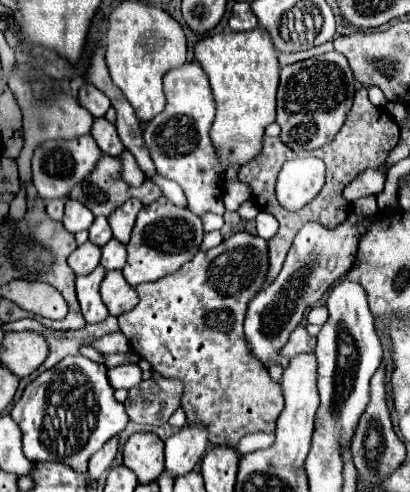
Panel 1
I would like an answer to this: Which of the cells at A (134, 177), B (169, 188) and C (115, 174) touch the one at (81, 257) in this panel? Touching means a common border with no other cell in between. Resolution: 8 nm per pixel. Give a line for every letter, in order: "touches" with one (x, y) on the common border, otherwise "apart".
A: apart
B: apart
C: apart

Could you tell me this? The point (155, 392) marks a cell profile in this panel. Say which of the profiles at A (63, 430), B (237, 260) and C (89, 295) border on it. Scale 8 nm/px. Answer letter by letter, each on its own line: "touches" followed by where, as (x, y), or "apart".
A: touches (125, 411)
B: touches (174, 378)
C: apart

